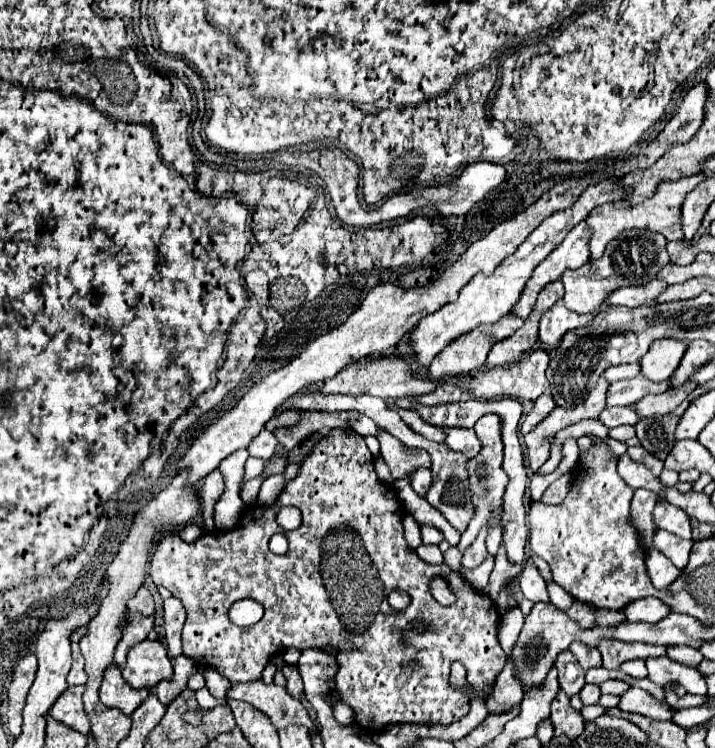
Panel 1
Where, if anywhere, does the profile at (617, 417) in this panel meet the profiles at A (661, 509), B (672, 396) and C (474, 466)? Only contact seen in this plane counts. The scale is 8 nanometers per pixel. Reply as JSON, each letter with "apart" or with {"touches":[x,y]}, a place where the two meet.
{"A":"apart","B":{"touches":[637,412]},"C":"apart"}

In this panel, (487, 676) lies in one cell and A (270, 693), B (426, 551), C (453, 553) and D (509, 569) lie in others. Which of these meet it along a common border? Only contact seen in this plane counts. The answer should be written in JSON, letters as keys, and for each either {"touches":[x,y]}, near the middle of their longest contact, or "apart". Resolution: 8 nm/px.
{"A":{"touches":[246,681]},"B":{"touches":[426,562]},"C":{"touches":[451,568]},"D":{"touches":[489,596]}}

